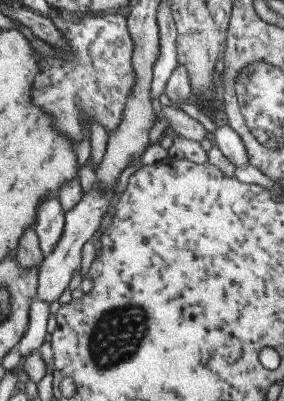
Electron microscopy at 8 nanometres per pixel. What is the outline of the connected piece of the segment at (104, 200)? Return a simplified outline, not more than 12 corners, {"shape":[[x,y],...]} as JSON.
{"shape":[[94,183],[65,212],[63,235],[39,268],[36,299],[62,296],[82,246],[115,195]]}

